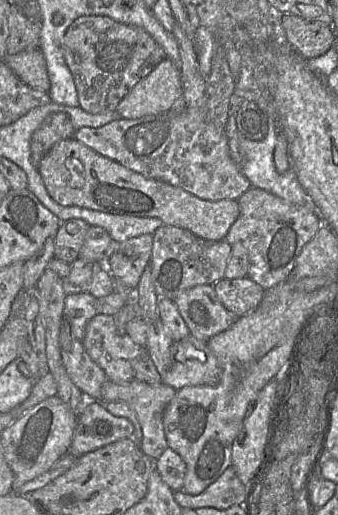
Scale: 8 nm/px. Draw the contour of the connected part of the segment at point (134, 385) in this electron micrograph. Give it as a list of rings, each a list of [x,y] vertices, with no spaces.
[[[134,379],[120,384],[107,380],[101,388],[98,402],[106,404],[112,401],[120,401],[128,404],[135,411],[141,426],[142,439],[139,442],[139,447],[145,455],[156,460],[168,448],[163,427],[163,414],[175,394],[176,390],[173,387],[163,383],[148,384]]]

